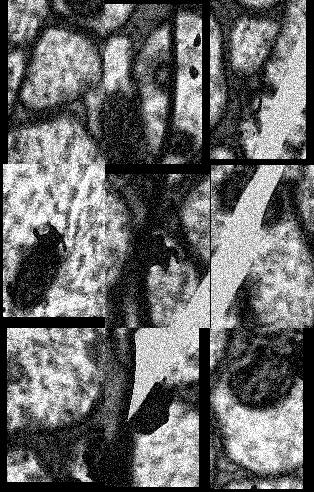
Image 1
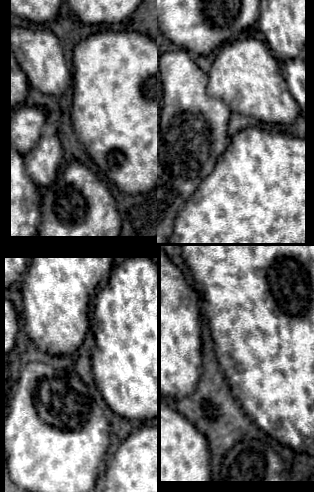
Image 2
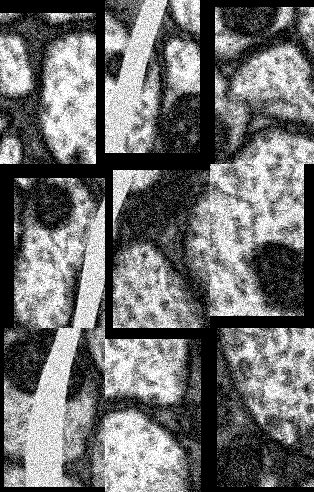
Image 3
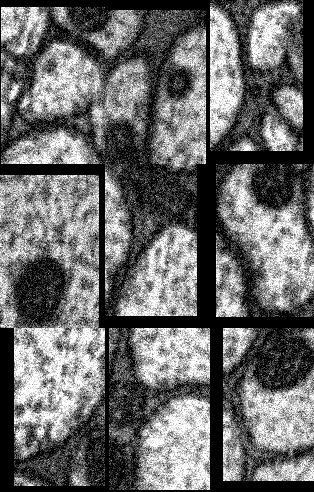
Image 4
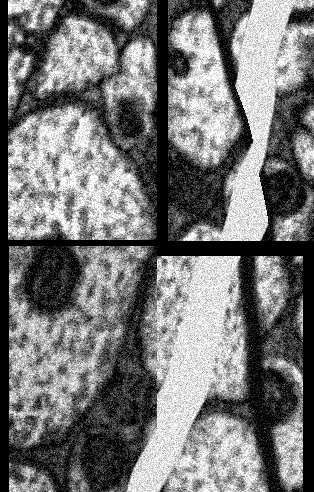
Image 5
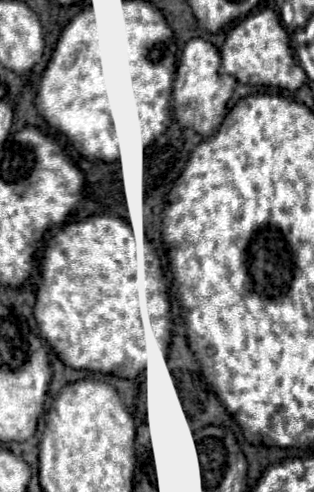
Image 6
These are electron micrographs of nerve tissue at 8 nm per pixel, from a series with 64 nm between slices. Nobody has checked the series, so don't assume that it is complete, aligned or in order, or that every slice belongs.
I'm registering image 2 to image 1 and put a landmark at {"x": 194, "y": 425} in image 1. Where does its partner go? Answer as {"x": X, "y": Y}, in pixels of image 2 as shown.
{"x": 122, "y": 460}

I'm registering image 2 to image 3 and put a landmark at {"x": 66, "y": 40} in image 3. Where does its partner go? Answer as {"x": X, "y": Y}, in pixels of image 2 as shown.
{"x": 97, "y": 40}

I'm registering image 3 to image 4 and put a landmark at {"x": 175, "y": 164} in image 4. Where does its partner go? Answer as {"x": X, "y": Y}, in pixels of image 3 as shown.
{"x": 143, "y": 183}

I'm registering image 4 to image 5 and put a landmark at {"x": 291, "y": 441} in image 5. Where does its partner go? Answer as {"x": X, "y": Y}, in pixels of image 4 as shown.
{"x": 299, "y": 401}

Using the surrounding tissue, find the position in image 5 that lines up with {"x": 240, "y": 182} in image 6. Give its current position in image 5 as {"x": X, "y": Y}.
{"x": 86, "y": 195}

